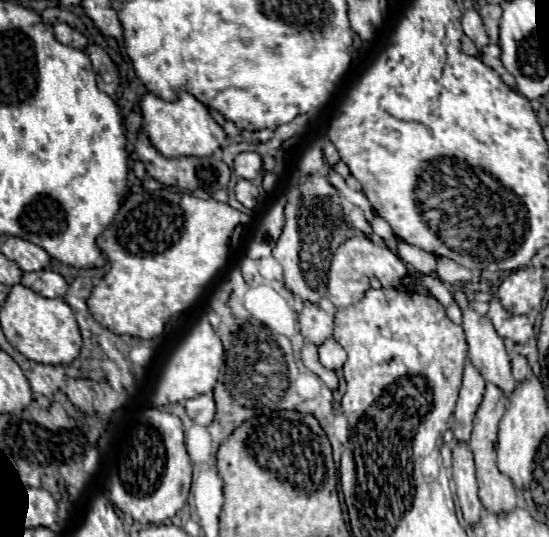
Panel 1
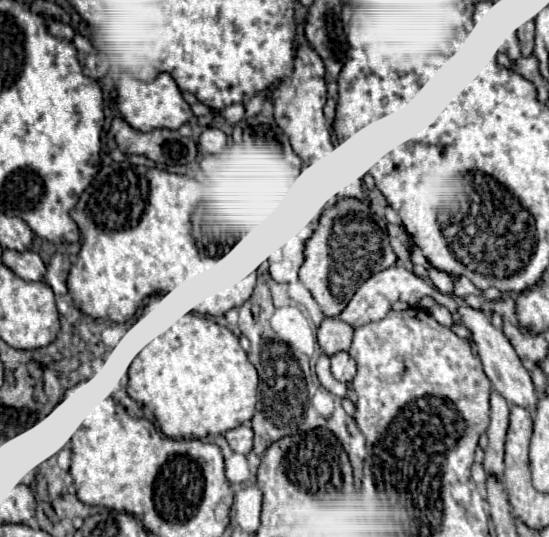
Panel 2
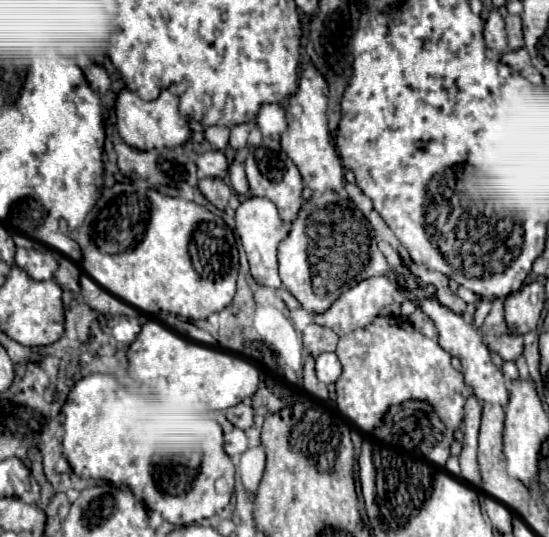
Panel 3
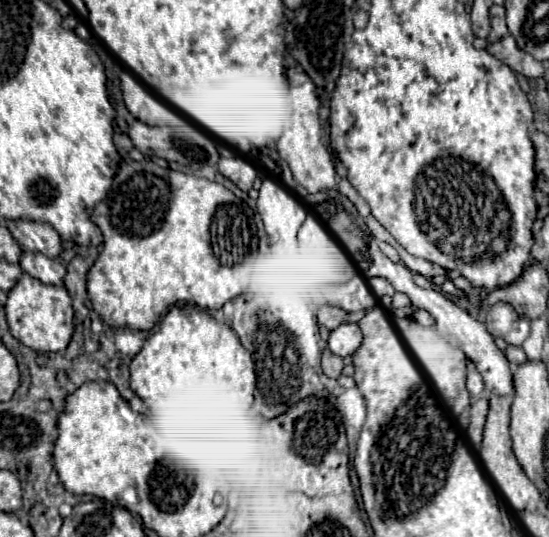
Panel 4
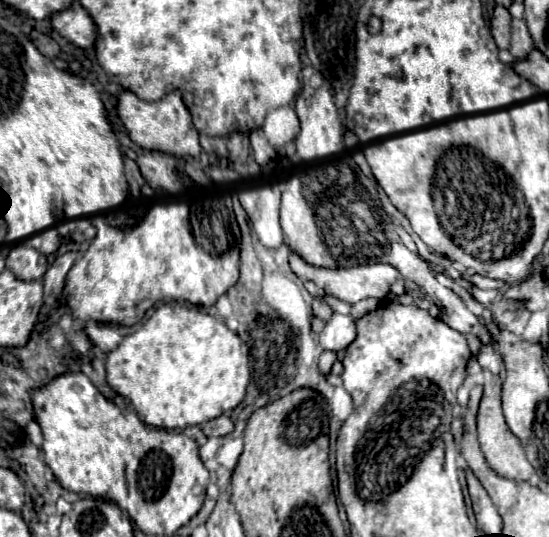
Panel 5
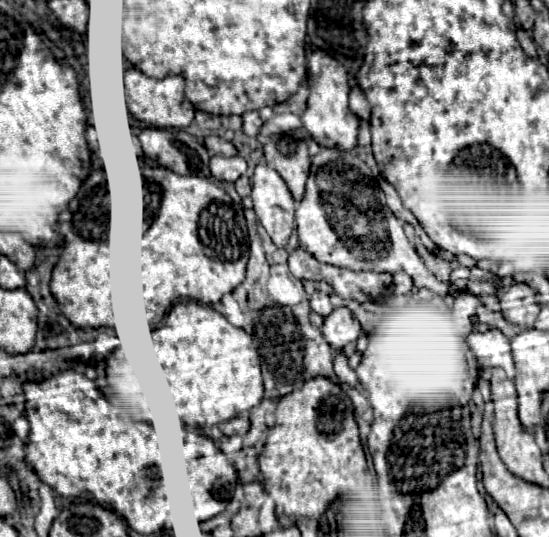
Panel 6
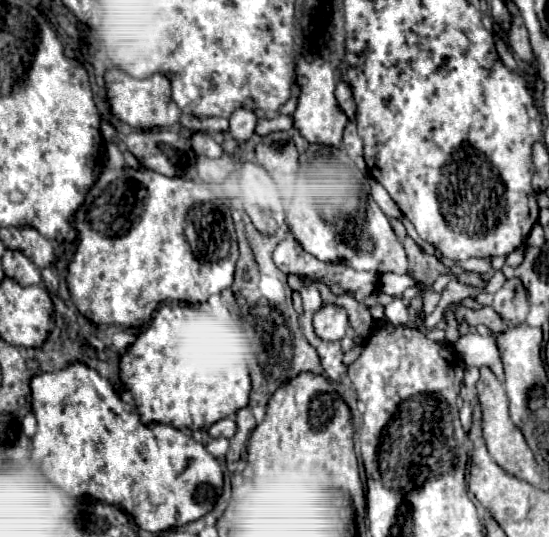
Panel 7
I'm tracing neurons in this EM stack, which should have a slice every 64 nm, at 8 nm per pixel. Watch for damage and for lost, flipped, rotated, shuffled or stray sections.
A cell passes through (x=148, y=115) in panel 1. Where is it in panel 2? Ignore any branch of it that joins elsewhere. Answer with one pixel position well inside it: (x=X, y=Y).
(x=147, y=106)

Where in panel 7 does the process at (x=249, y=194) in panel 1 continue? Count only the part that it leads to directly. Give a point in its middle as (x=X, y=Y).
(x=209, y=171)

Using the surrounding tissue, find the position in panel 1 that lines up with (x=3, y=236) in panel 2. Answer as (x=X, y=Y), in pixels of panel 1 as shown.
(x=21, y=259)

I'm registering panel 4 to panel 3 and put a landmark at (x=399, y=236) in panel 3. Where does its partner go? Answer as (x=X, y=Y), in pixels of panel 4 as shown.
(x=394, y=235)

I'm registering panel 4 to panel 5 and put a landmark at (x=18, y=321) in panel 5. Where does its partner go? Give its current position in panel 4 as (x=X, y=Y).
(x=54, y=326)

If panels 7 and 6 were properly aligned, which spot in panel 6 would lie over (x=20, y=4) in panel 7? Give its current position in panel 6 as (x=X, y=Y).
(x=2, y=7)

